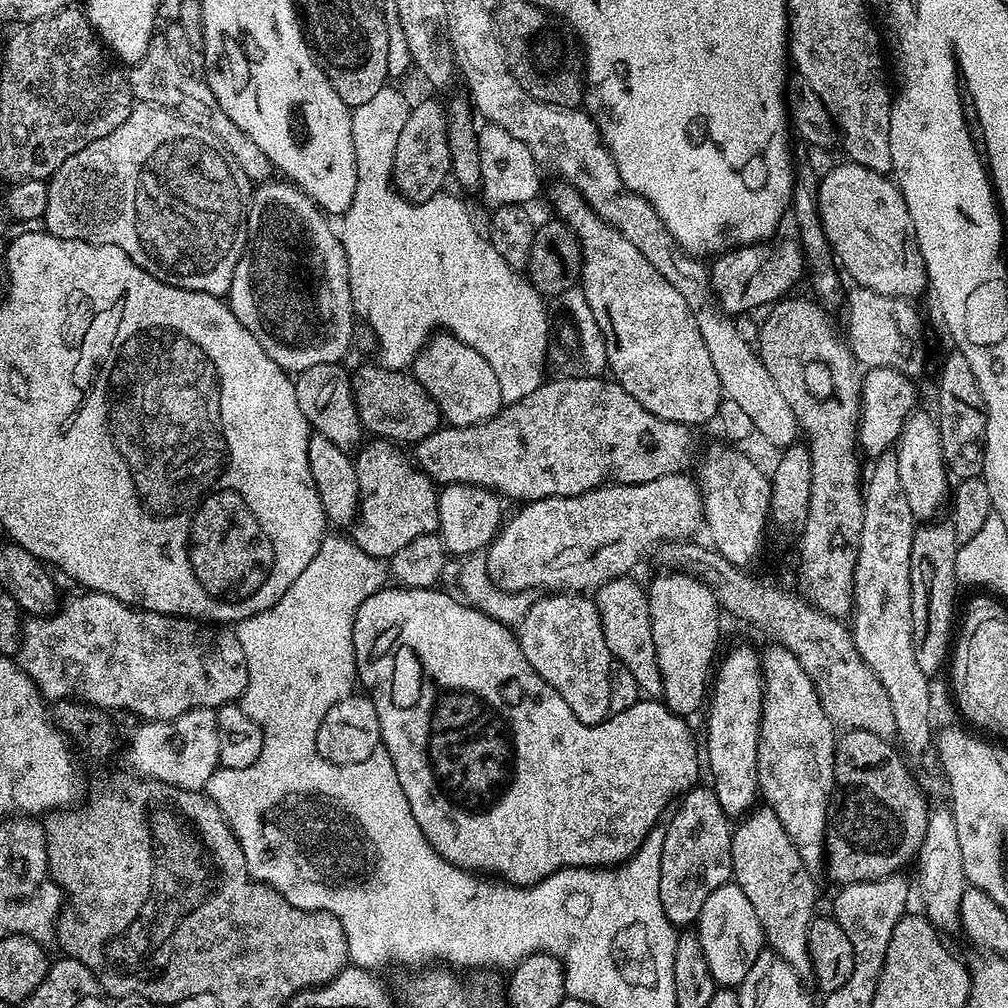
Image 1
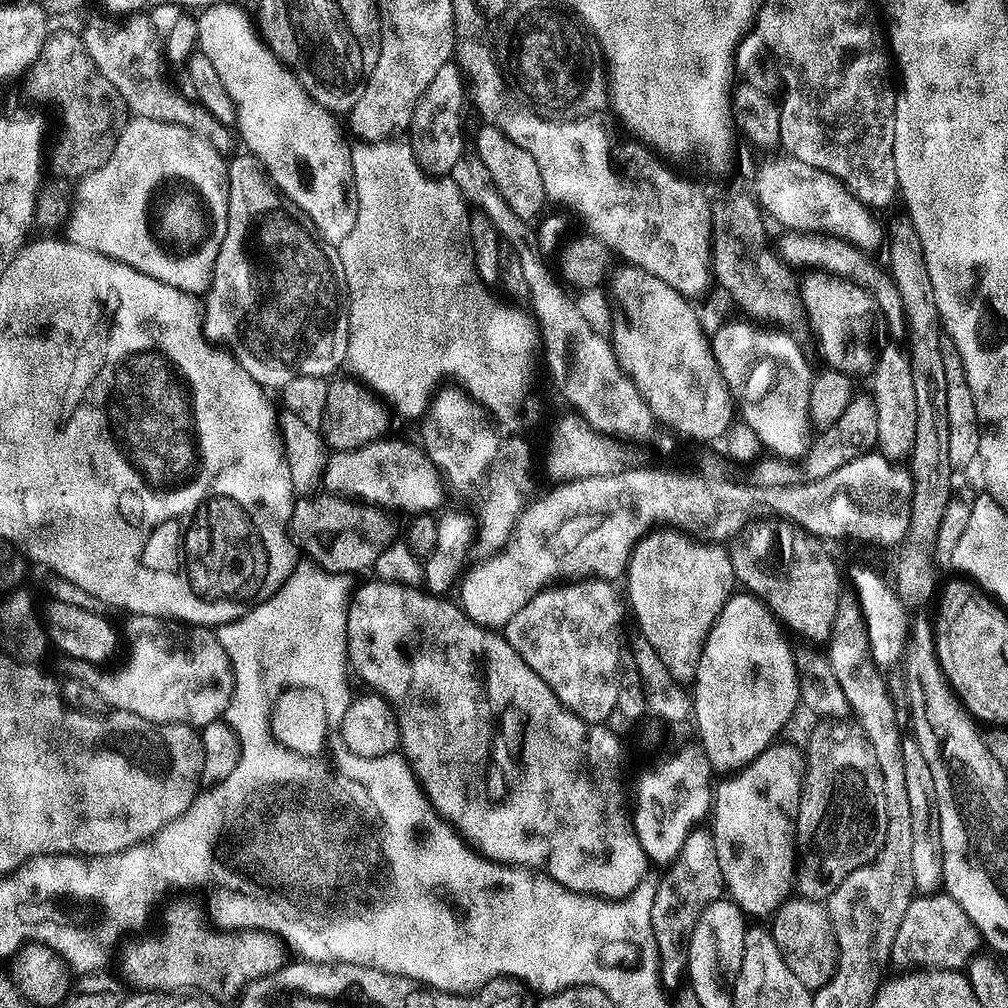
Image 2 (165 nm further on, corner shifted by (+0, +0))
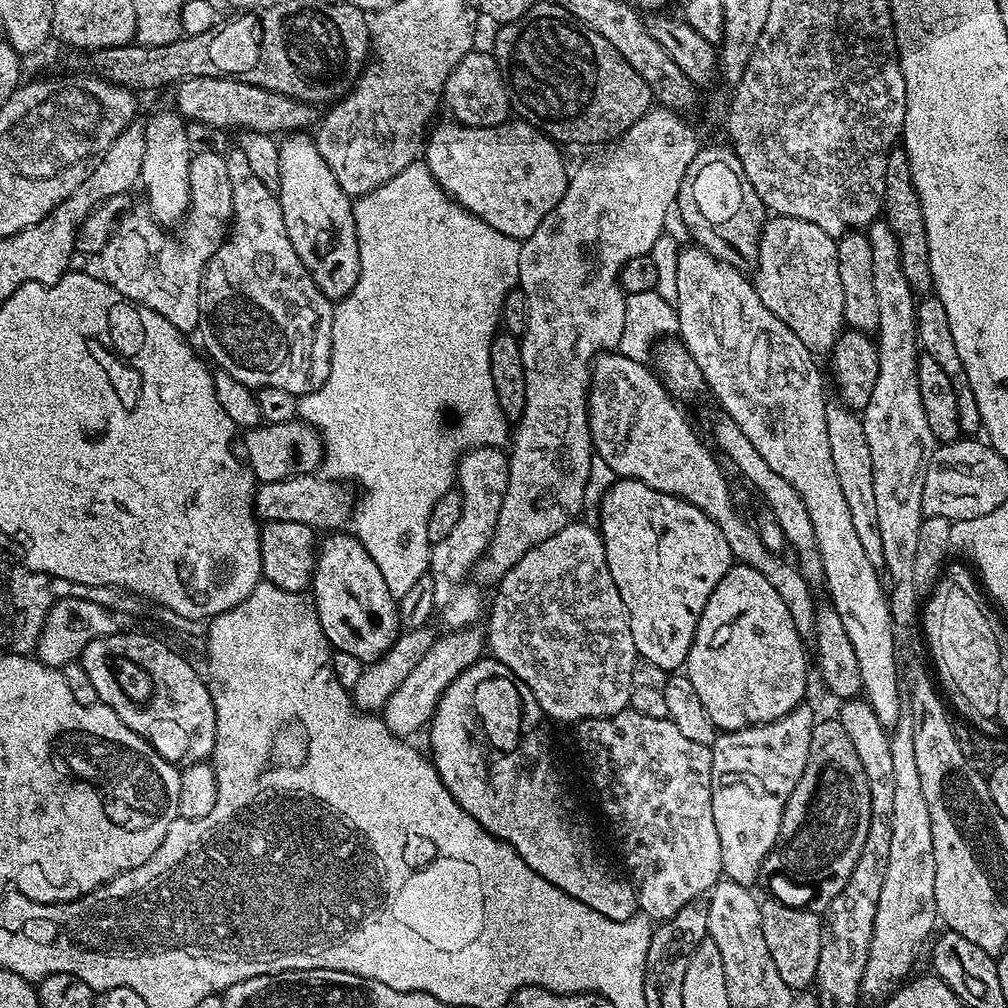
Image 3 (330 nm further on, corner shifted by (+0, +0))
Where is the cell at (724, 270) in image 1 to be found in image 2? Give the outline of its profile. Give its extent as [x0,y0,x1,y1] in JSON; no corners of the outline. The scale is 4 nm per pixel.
[774,230,906,337]

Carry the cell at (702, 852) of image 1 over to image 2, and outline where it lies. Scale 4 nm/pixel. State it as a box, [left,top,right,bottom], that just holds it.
[652,826,725,986]

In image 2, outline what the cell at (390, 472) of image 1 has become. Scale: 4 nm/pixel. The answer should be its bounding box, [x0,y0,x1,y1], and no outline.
[290,494,396,574]

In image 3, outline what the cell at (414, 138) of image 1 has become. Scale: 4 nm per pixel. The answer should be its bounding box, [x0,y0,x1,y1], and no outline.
[442,52,514,128]

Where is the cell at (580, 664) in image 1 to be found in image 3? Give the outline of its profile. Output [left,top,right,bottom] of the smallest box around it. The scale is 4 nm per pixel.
[486,522,638,722]

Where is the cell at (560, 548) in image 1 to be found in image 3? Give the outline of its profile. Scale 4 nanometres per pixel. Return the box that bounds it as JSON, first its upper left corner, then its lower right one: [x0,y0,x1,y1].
[382,626,486,738]

